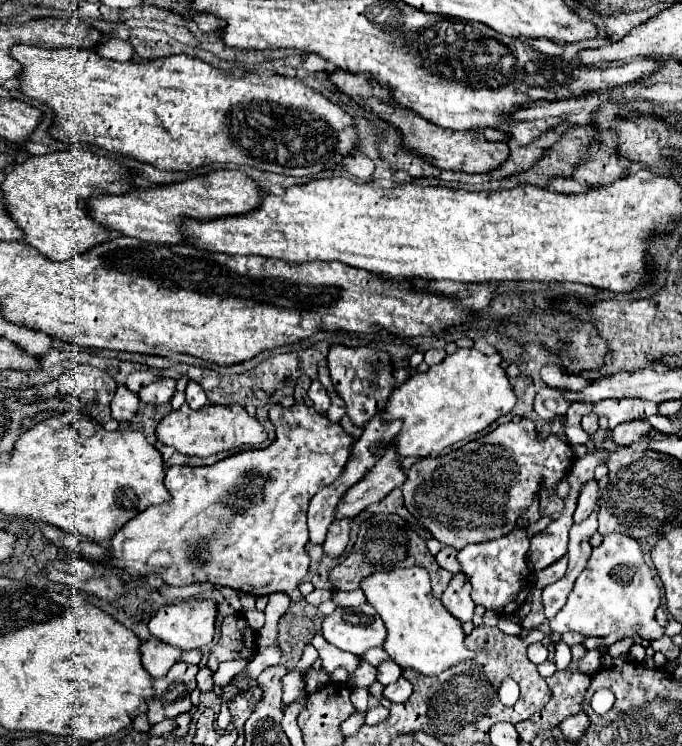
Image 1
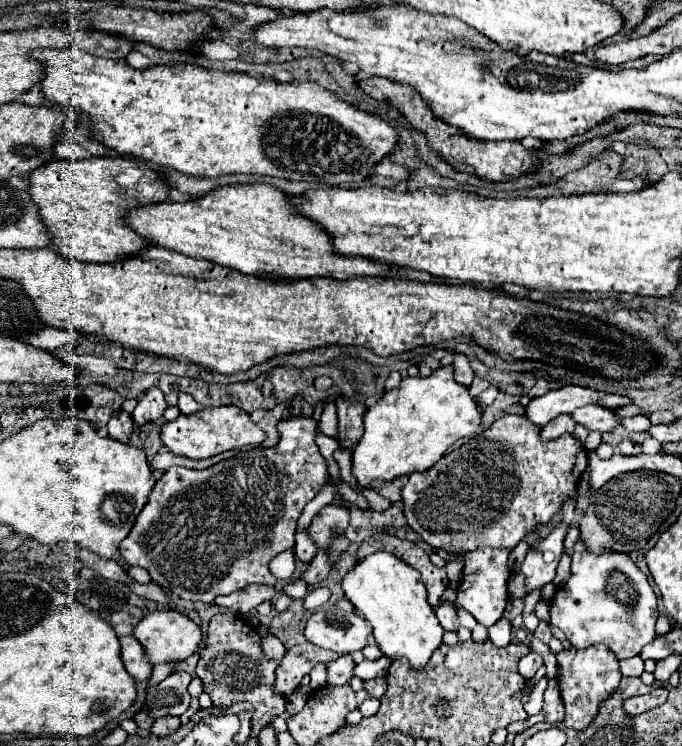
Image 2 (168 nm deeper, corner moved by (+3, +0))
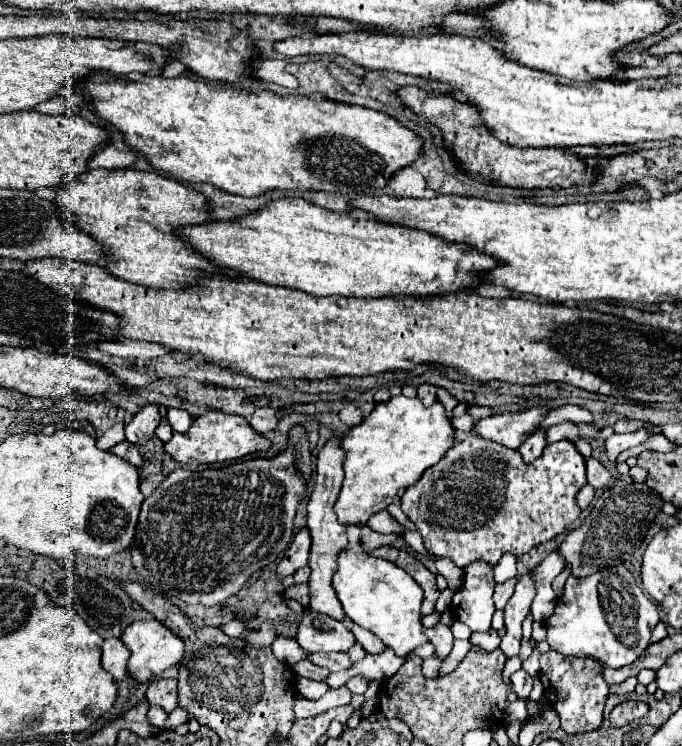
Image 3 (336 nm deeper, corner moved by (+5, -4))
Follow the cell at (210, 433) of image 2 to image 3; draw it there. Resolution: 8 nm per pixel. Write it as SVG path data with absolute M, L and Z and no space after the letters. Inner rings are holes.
M209 410L203 416L195 418L191 428L185 434L173 432L173 438L165 444L165 452L181 464L187 464L191 460L197 460L199 464L213 464L213 462L223 462L223 460L235 460L251 452L269 450L269 446L271 442L265 436L257 434L243 416Z

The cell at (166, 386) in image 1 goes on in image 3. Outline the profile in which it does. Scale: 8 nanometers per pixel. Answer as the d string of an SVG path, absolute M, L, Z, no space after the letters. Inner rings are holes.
M153 404L143 406L133 416L133 420L125 426L125 438L135 446L145 444L149 438L153 438L159 420L161 420L161 416L159 416L159 408L157 406L153 406Z

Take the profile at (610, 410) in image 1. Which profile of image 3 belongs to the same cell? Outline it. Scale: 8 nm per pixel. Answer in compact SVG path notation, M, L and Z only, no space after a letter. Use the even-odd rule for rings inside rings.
M561 422L561 424L555 424L551 428L547 428L547 442L557 442L557 440L563 440L563 438L569 438L571 442L577 442L579 440L579 426L575 422Z

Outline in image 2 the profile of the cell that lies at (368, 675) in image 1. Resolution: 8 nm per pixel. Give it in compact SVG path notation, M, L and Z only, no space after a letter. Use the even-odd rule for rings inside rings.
M343 654L337 660L327 662L327 684L329 686L349 684L349 680L353 678L353 668L355 668L355 662L349 654Z

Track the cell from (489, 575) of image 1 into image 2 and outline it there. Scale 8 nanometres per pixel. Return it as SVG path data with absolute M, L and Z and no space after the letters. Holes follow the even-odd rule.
M473 550L471 554L463 556L465 568L463 568L463 582L459 584L457 590L457 604L485 628L493 626L501 618L509 600L507 580L511 576L511 570L507 558L509 550Z

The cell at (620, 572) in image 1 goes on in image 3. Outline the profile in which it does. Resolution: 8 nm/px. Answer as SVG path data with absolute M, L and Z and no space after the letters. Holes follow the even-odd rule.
M615 566L585 578L569 576L565 594L545 624L549 646L563 656L591 656L609 668L623 668L633 664L649 646L657 622L657 606L637 586L635 576L625 566Z

